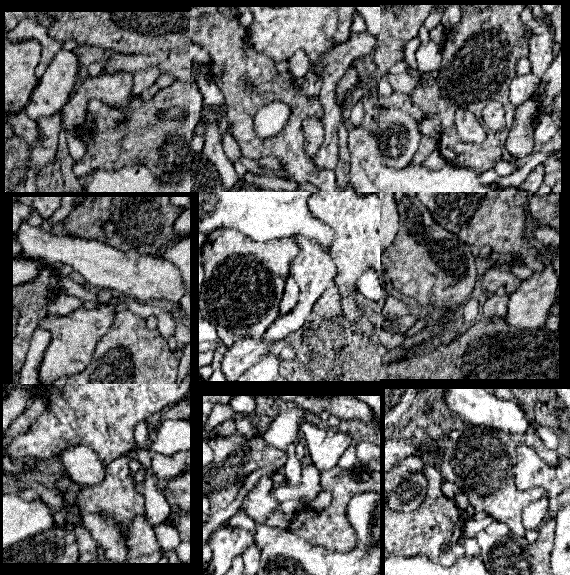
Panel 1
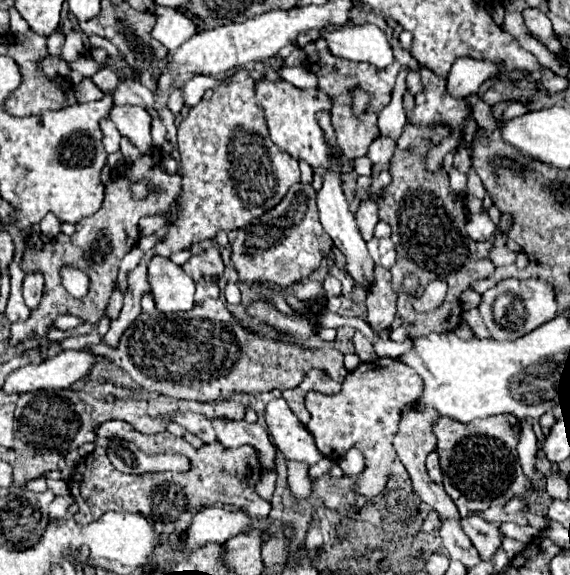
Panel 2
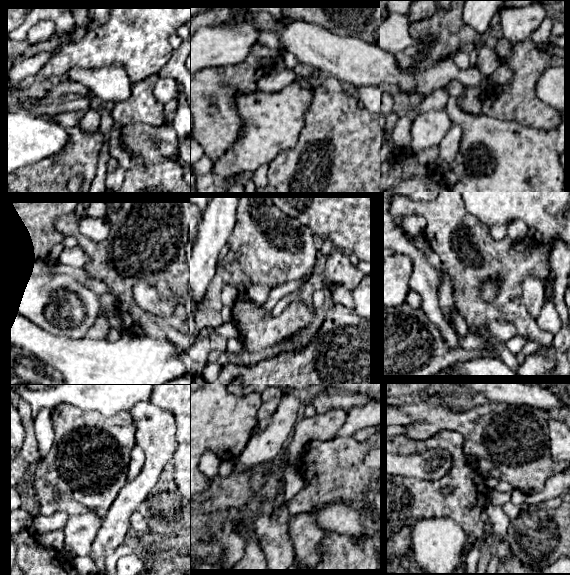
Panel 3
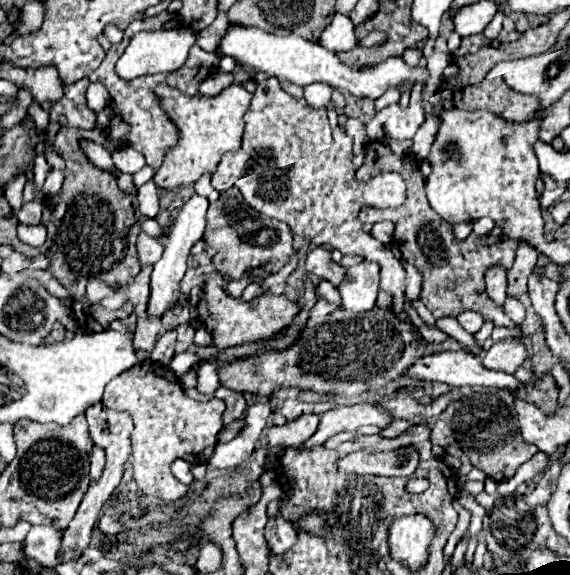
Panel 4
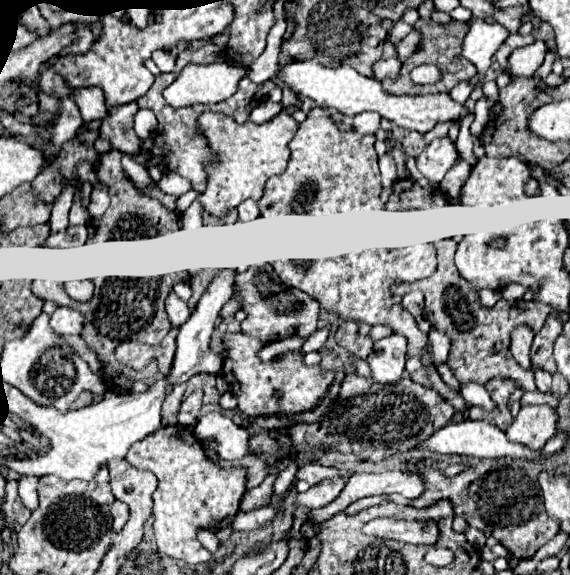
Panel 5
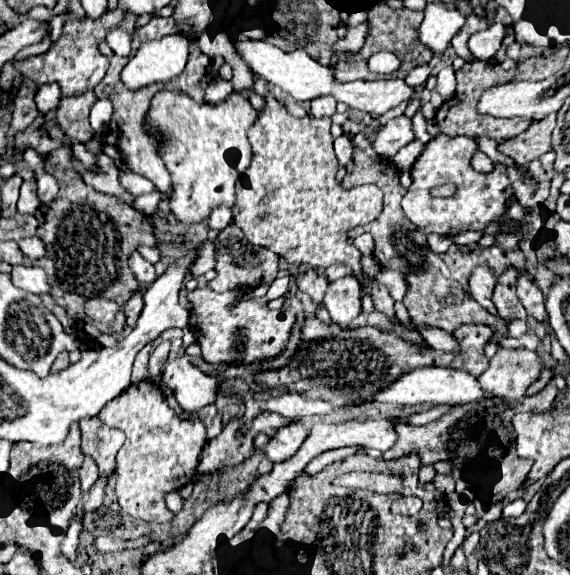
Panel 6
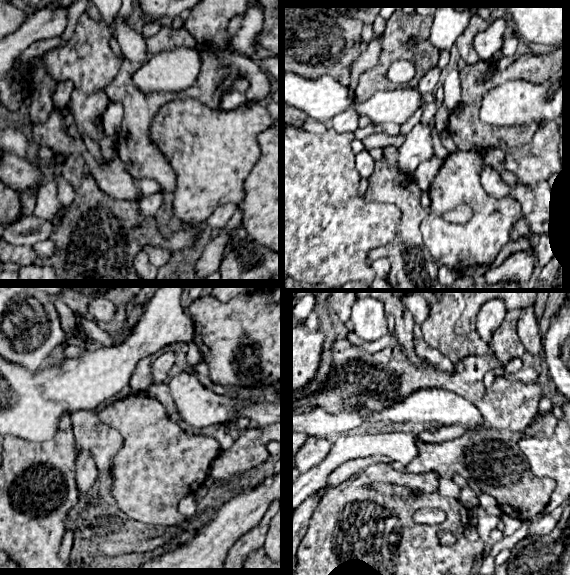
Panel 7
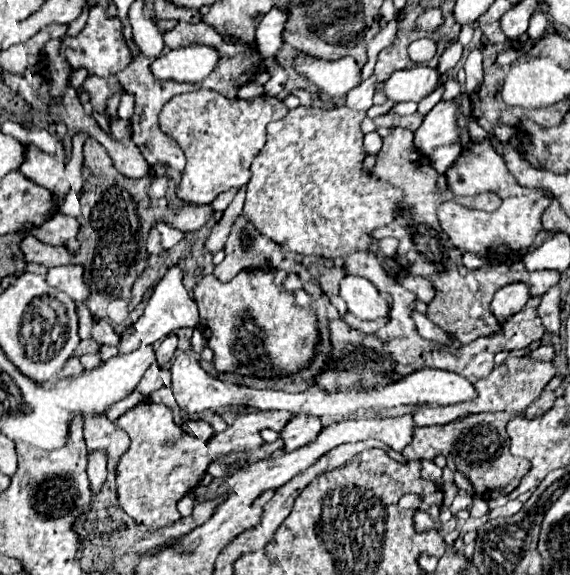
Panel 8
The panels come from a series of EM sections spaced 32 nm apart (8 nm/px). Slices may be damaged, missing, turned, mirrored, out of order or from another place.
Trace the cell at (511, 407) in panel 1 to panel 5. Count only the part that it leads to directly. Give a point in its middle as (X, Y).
(480, 439)

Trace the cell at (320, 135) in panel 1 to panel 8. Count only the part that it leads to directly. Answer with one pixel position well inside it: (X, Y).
(510, 300)

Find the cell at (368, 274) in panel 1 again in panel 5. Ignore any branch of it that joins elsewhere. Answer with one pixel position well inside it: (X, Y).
(209, 541)

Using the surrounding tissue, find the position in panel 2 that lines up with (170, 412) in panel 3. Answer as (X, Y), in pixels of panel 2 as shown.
(405, 410)

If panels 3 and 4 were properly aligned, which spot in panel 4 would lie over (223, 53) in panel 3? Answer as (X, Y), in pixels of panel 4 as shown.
(159, 59)

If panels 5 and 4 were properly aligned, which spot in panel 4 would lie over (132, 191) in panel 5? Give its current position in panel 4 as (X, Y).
(87, 167)

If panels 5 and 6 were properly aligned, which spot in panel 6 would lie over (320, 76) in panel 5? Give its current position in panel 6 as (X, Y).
(270, 55)

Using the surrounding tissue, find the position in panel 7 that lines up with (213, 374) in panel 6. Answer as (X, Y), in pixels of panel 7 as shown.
(222, 393)

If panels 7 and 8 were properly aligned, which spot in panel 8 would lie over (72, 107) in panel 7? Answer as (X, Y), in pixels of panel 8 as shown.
(85, 91)

